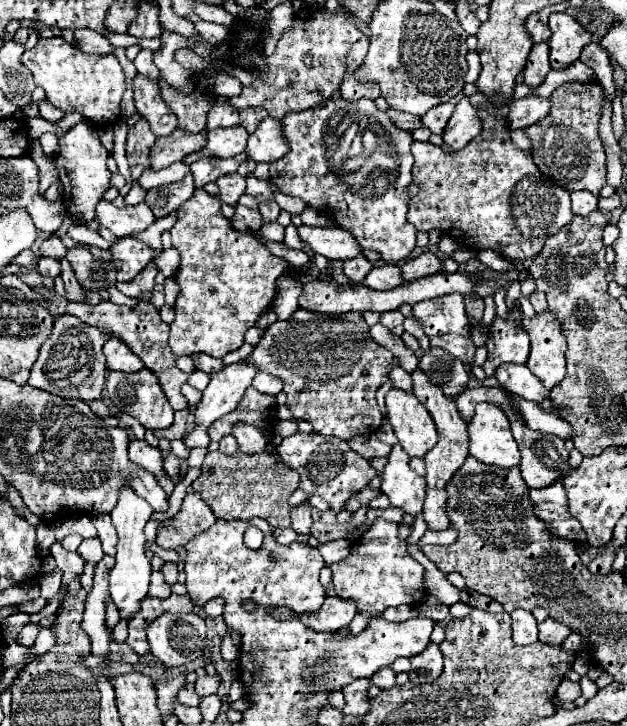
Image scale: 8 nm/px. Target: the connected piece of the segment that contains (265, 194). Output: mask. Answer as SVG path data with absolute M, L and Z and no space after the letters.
M247 176L247 194L255 196L257 202L267 202L267 200L273 200L273 190L271 190L271 182L263 182L263 180L257 180L255 176Z

